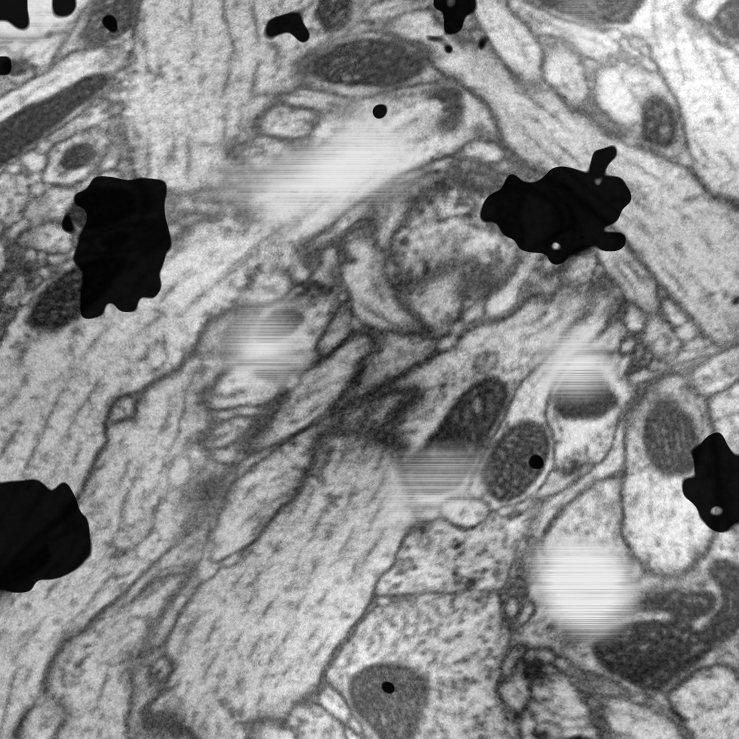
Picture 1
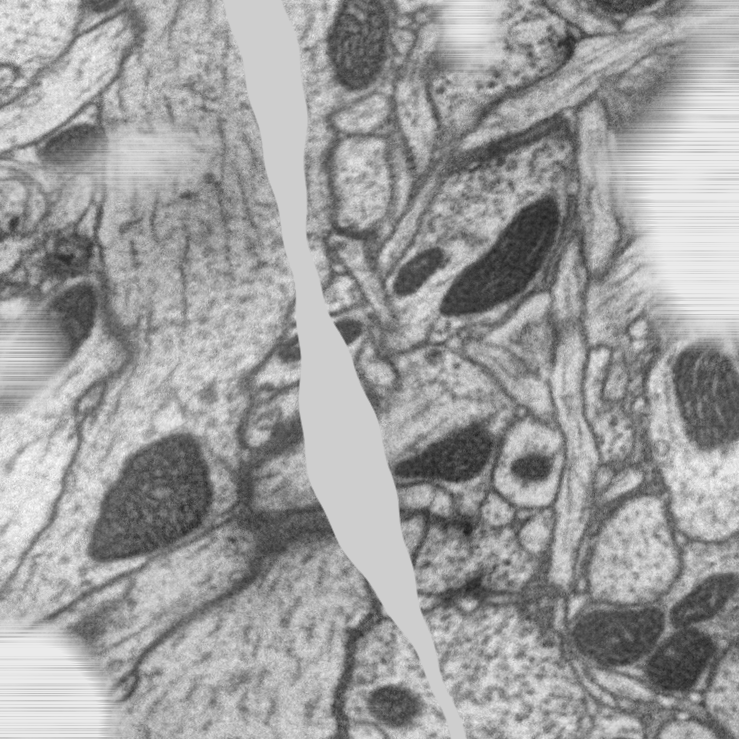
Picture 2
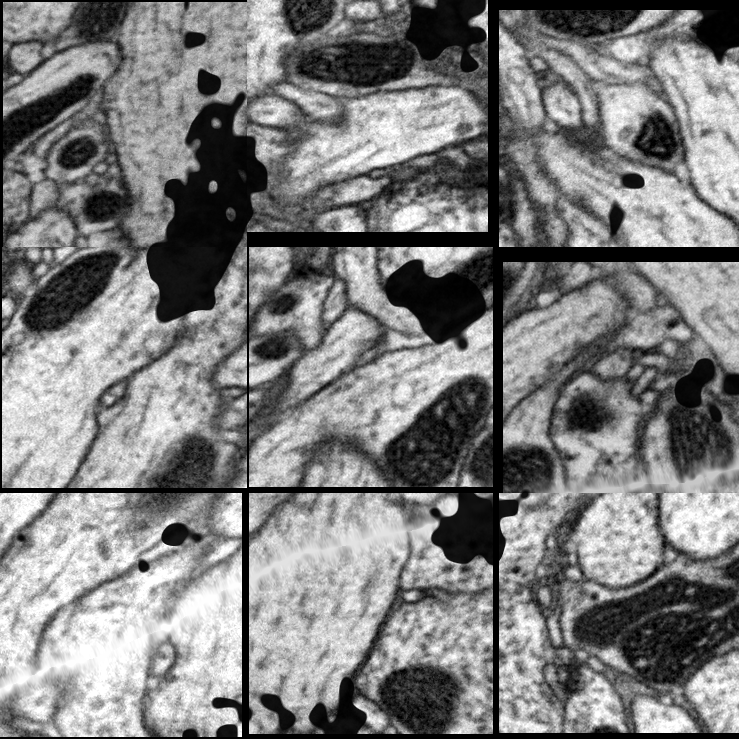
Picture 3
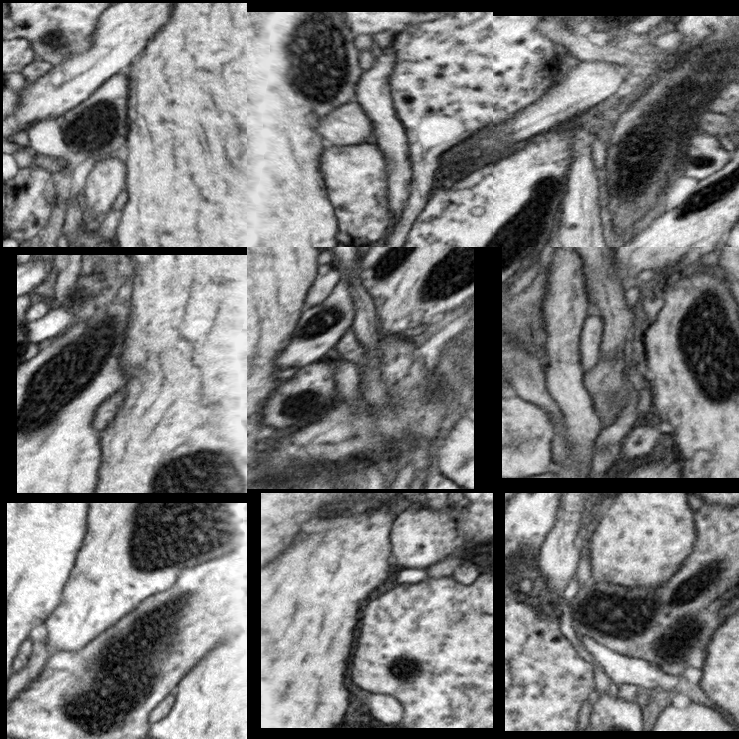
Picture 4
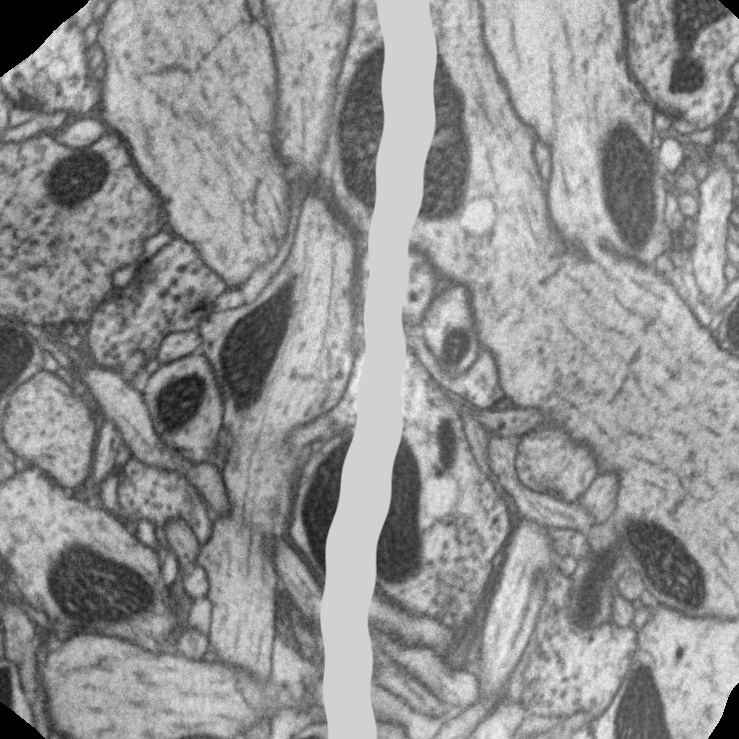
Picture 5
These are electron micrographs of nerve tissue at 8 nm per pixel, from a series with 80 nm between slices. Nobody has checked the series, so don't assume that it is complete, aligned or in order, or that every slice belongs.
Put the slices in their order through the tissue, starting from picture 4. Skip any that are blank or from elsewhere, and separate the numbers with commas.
4, 2, 5, 3, 1

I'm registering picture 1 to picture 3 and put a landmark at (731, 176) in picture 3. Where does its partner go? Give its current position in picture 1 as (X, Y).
(738, 172)

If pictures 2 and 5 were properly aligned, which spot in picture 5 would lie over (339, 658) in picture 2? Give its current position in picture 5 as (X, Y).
(153, 168)

